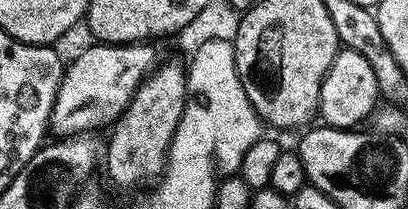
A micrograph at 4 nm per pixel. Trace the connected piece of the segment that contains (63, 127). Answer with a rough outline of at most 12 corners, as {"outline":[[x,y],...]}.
{"outline":[[150,42],[93,44],[62,71],[55,135],[118,121],[159,65]]}

